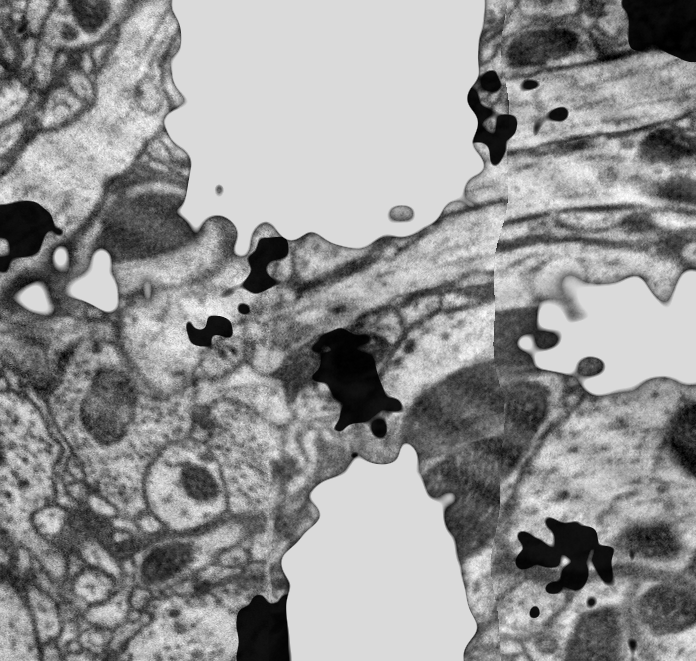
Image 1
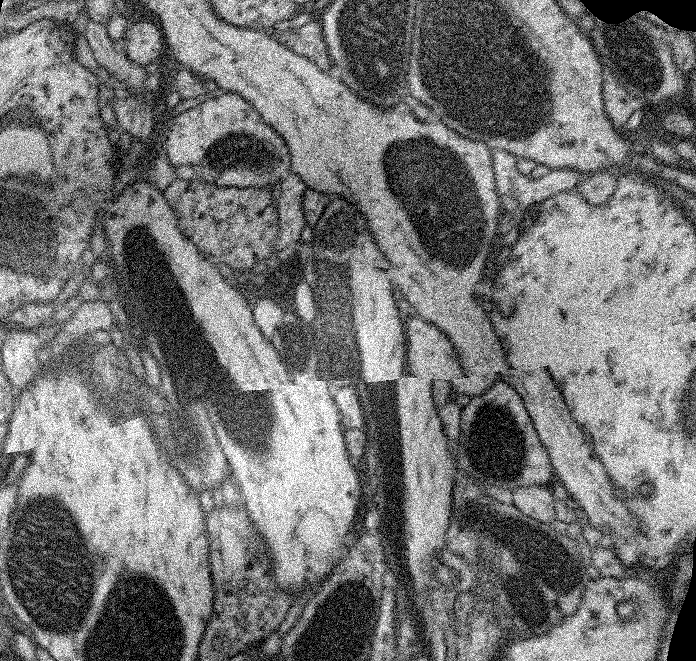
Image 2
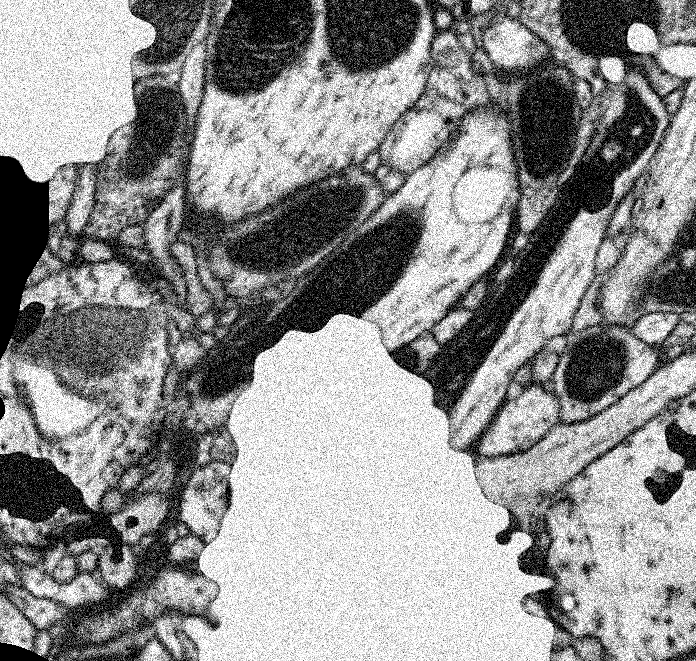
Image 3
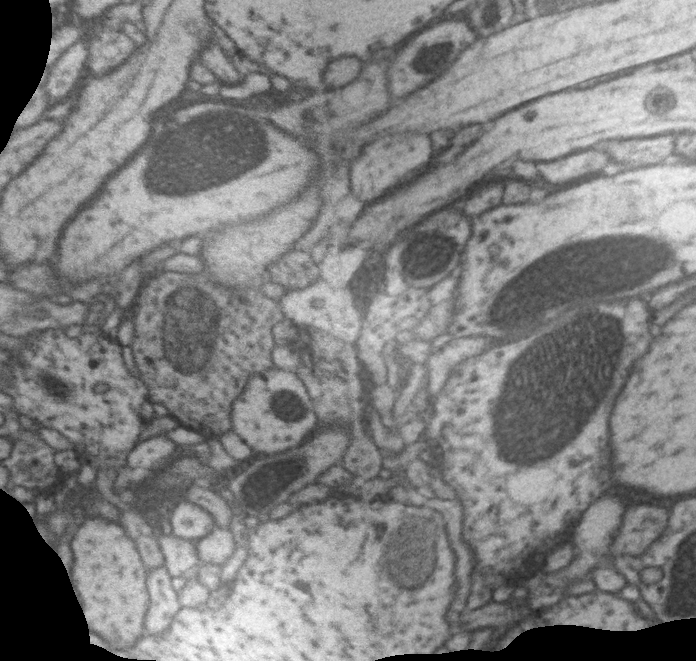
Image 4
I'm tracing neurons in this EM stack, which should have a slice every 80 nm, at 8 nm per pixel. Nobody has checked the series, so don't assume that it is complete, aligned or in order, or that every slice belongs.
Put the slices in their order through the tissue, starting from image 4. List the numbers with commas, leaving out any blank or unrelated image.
4, 1, 3, 2

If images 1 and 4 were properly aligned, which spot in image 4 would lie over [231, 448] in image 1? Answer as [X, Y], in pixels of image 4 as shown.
[312, 365]

